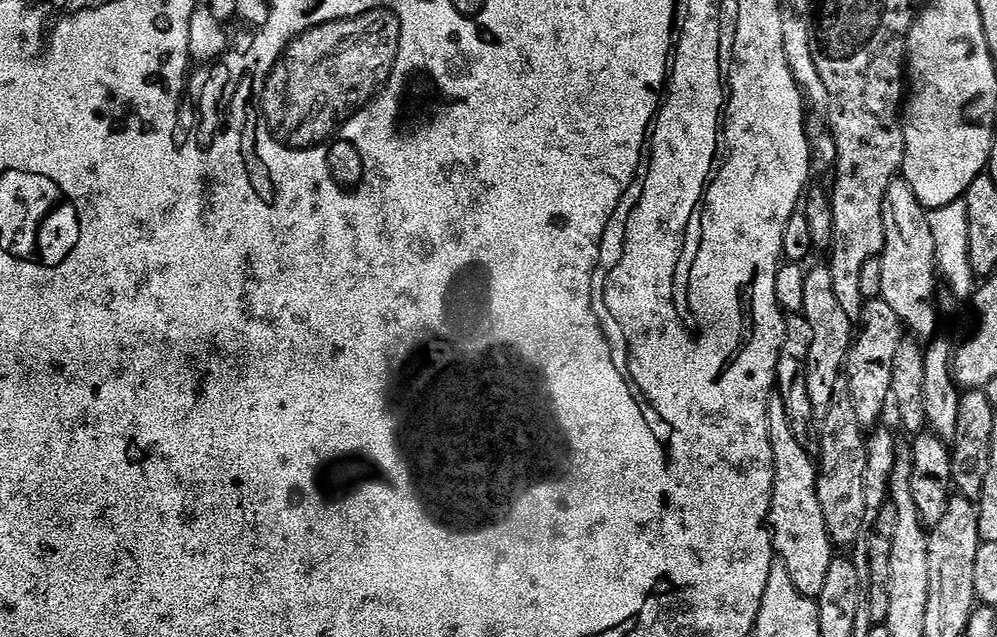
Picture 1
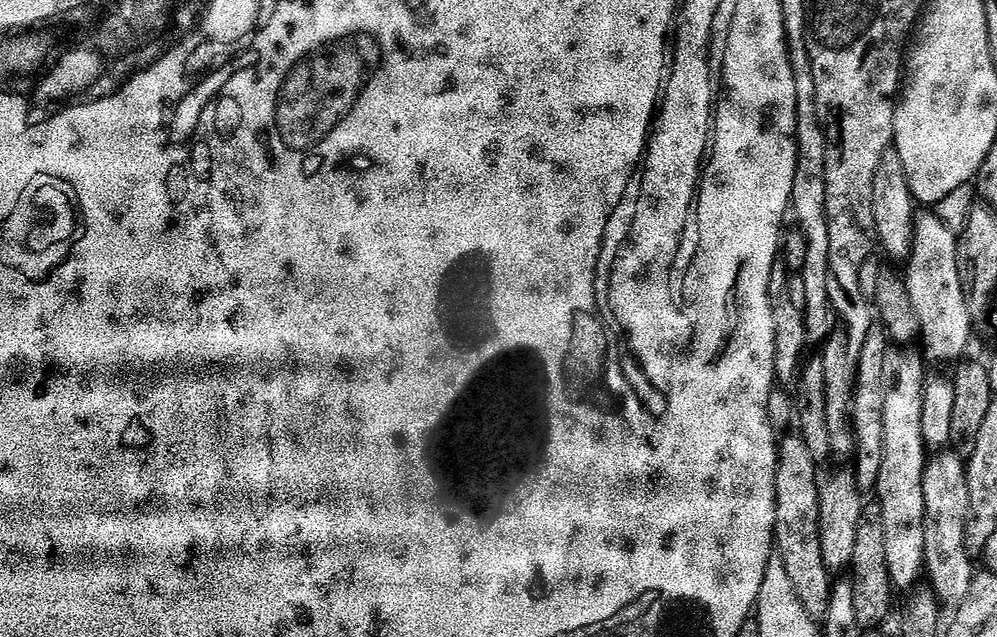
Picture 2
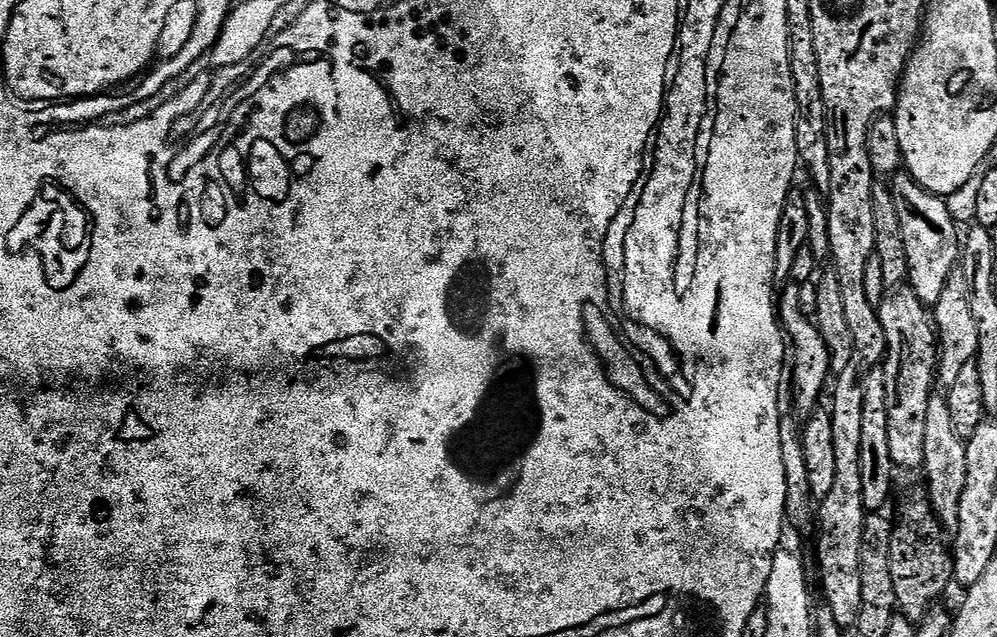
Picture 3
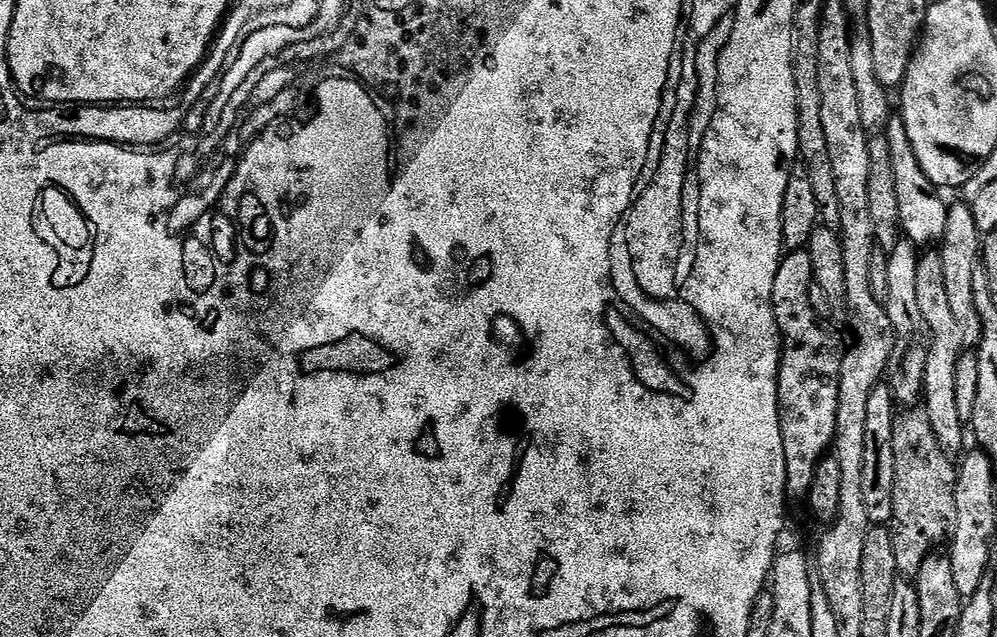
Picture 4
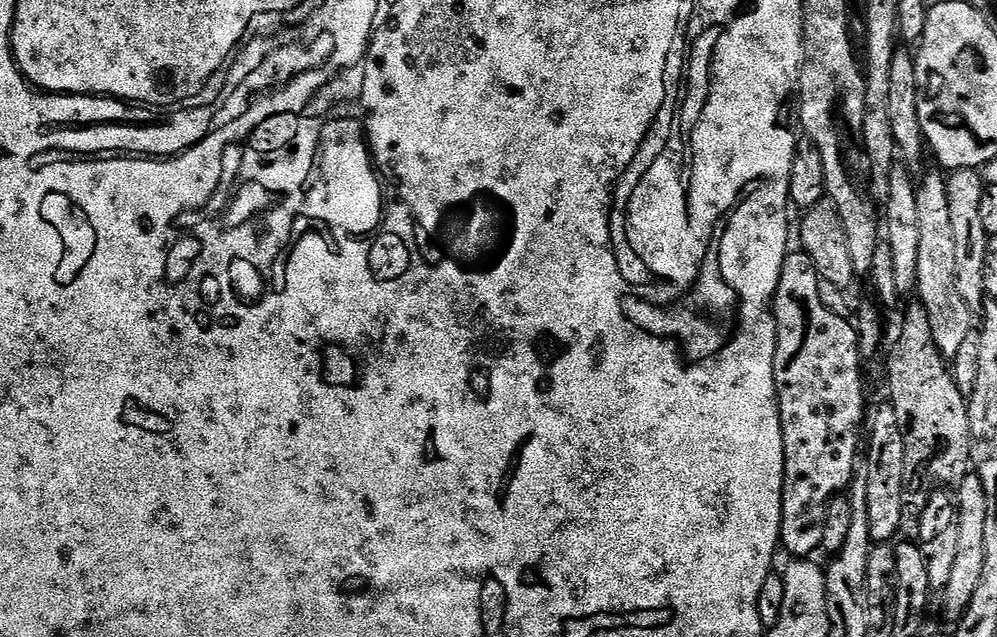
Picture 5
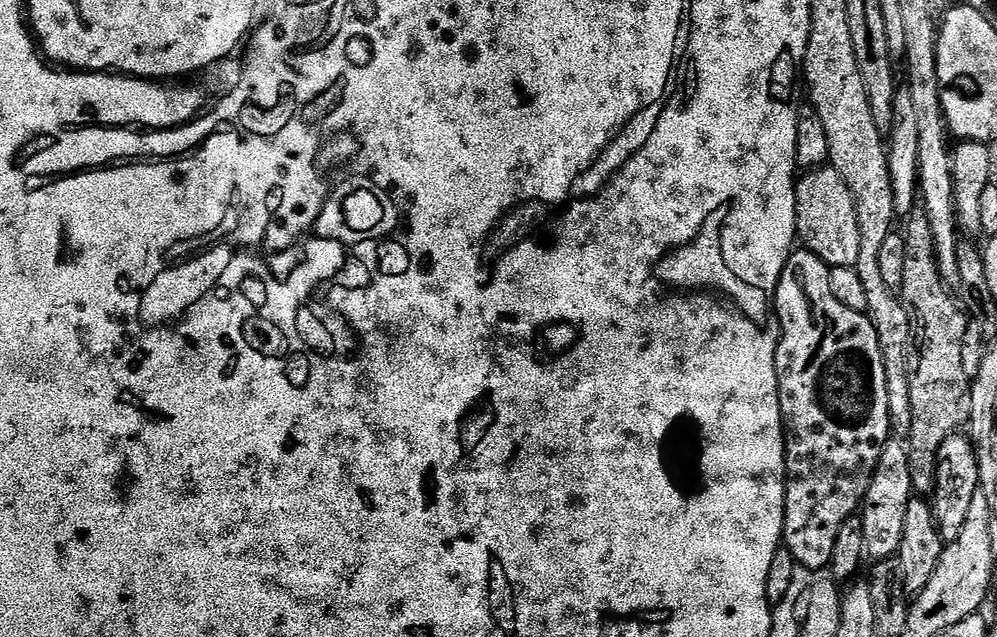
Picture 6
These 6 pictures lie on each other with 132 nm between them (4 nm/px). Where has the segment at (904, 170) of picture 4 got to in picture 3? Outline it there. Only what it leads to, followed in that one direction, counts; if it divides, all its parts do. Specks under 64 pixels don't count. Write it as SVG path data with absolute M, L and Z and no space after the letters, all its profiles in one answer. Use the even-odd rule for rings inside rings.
M905 179L905 184L891 185L892 201L895 208L898 210L898 222L902 222L902 242L906 242L906 262L908 263L908 278L907 283L914 290L914 294L918 294L918 298L924 304L935 306L942 298L942 290L948 281L949 272L953 271L952 264L962 252L962 240L956 231L958 225L953 220L950 210L948 209L948 201L945 197L935 196L932 192L926 191L921 184L915 180Z

